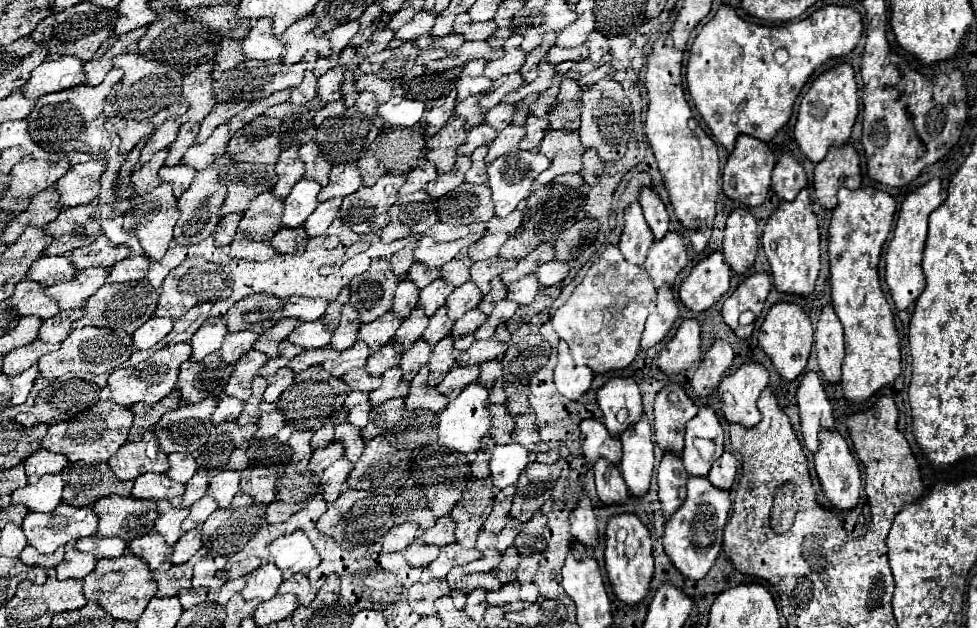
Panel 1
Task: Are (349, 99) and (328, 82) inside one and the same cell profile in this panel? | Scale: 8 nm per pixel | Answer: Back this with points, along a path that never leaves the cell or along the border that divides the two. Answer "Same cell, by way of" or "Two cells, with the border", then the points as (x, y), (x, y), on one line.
Two cells, with the border (341, 100), (340, 90), (341, 85), (344, 81), (345, 67)

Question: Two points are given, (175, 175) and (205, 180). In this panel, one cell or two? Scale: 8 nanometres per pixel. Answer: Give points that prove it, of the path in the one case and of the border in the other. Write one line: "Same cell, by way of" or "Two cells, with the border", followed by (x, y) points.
Two cells, with the border (177, 198), (179, 198), (183, 193), (185, 193), (185, 191), (191, 186), (194, 176), (198, 172)

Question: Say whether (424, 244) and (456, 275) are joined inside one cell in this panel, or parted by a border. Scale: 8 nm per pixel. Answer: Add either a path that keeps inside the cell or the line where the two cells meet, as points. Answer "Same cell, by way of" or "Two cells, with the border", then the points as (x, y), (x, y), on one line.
Two cells, with the border (440, 268), (443, 267), (443, 265), (446, 265), (449, 261), (451, 261), (451, 259), (454, 259), (462, 250), (467, 251)

